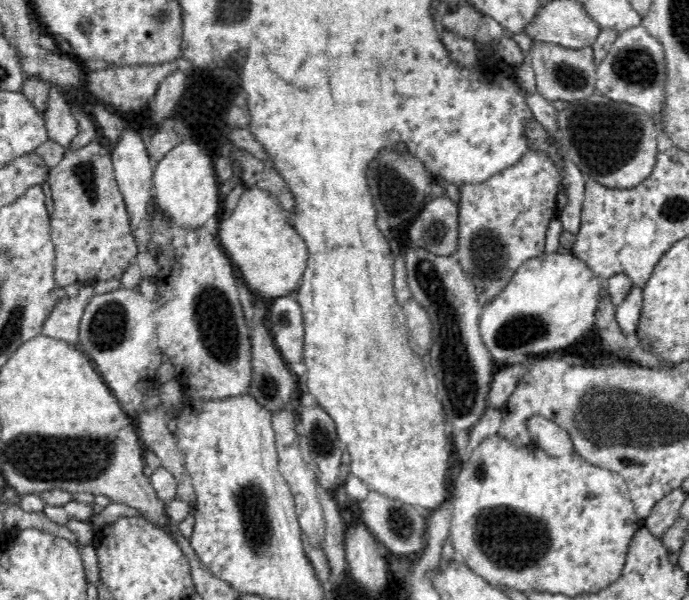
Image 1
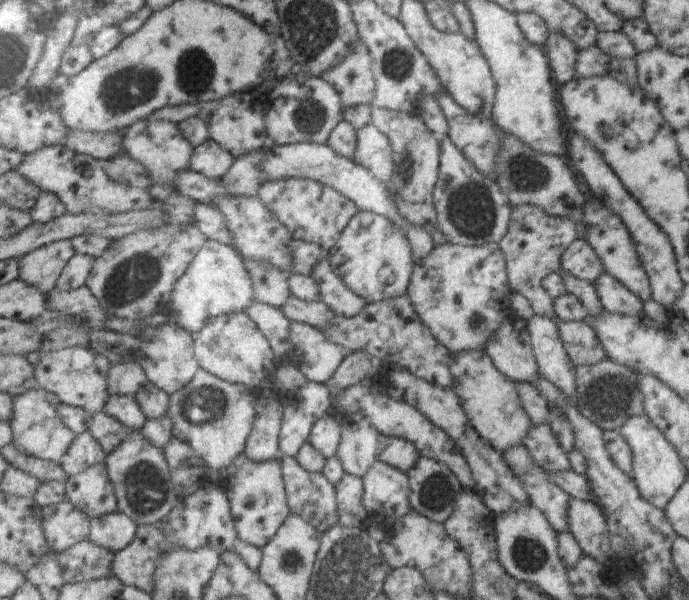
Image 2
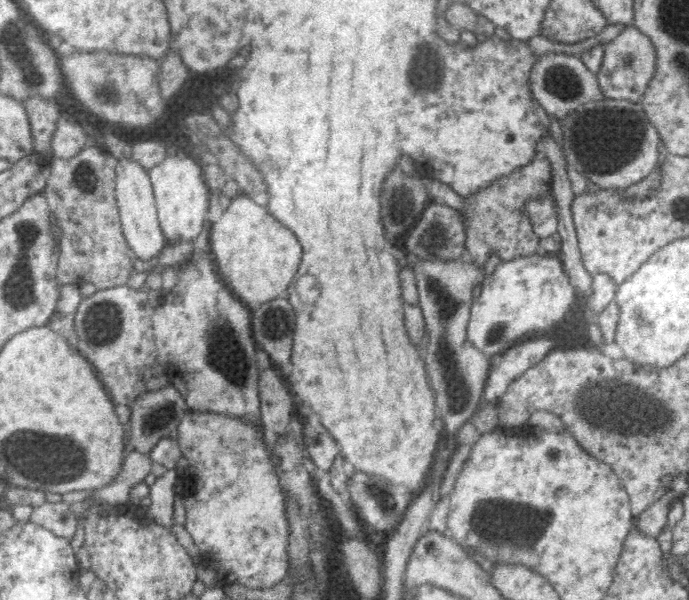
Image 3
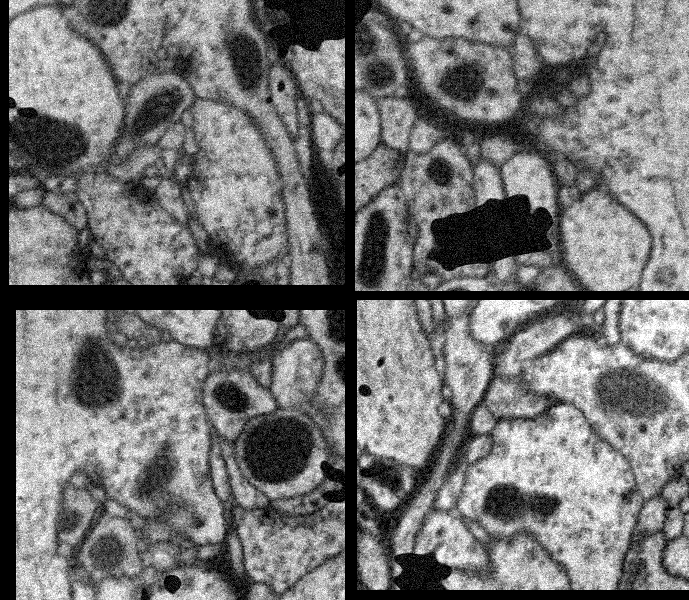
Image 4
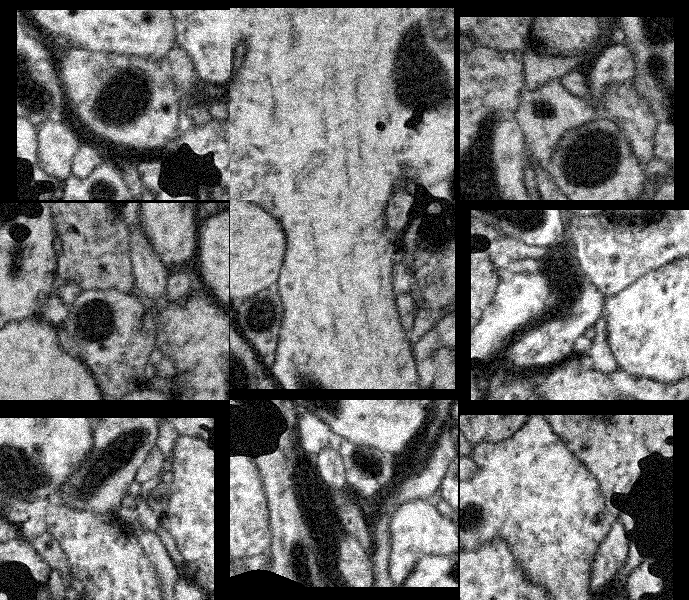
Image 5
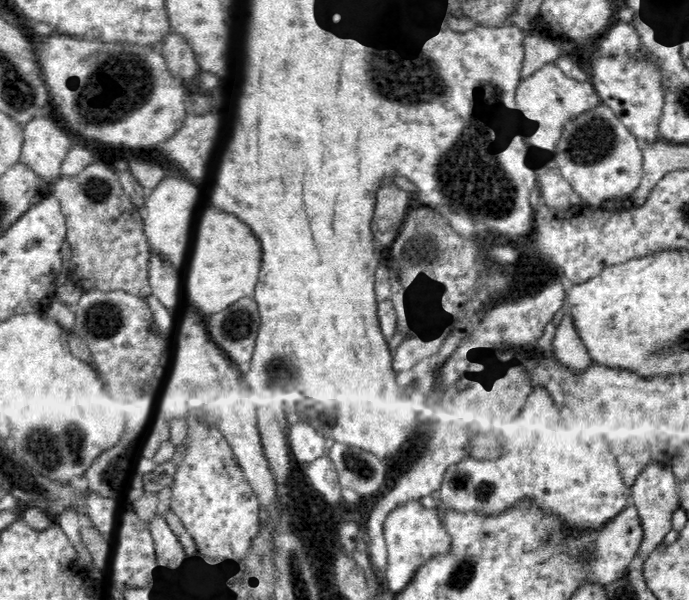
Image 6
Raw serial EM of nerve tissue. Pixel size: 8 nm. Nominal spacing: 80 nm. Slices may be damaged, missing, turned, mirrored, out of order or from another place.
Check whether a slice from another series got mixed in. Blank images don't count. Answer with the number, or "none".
2

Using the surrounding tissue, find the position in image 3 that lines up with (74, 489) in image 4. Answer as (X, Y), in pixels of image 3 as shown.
(403, 180)

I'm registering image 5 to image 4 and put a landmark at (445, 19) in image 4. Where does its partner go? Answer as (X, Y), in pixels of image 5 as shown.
(106, 38)

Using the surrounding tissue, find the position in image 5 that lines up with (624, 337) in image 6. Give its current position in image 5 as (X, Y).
(648, 348)

